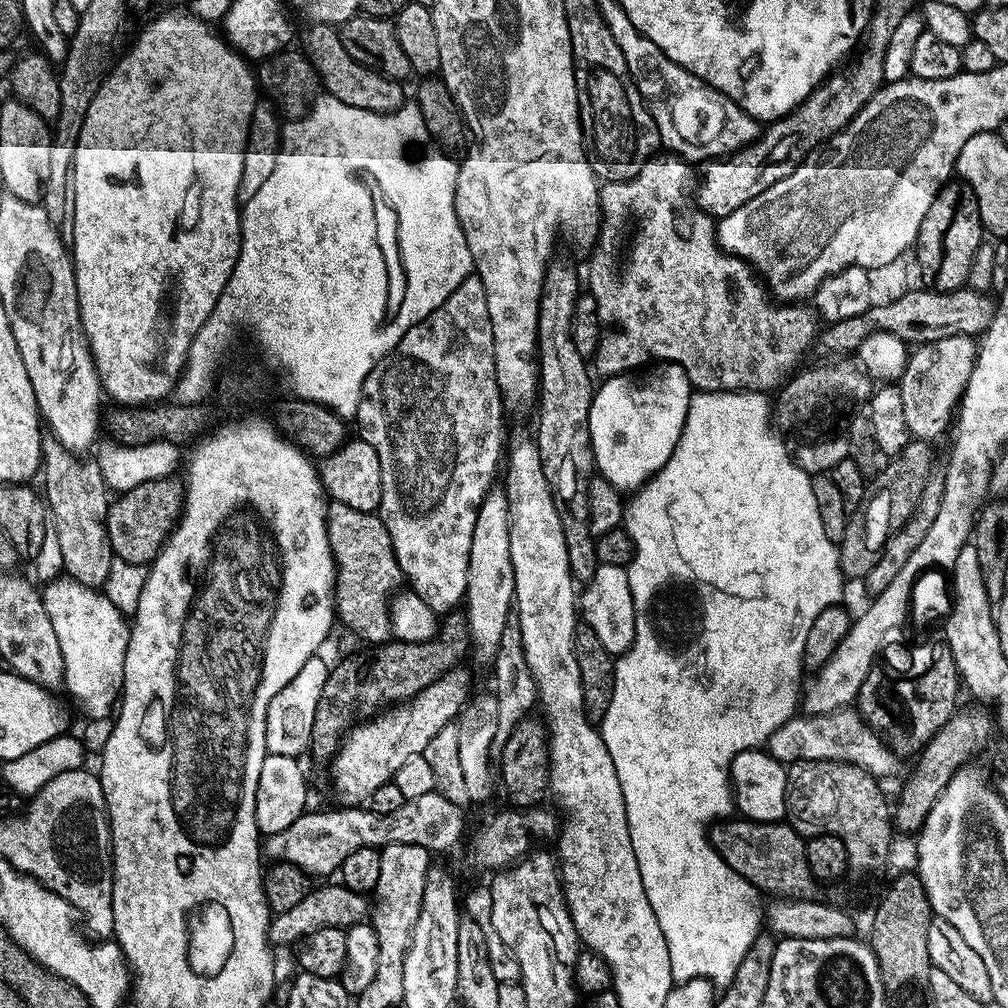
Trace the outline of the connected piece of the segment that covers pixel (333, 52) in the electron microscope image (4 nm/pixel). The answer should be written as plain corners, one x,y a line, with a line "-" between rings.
312,24
308,32
308,60
316,67
320,76
323,91
329,96
338,98
350,106
358,106
371,112
399,112
406,103
404,97
405,85
398,80
391,80
381,72
368,67
367,64
353,60
340,41
340,33
330,24

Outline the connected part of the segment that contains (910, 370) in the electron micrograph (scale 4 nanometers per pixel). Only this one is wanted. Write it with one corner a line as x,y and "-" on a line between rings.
951,335
915,347
908,357
897,388
909,433
915,439
934,440
951,423
955,408
964,394
966,382
973,373
978,351
977,341
966,335

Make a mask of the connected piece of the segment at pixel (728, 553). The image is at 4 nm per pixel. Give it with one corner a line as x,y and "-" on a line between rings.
701,392
693,393
690,400
690,406
687,407
686,422
683,424
683,432
679,436
678,444
674,448
673,454
666,462
666,466
662,470
656,472
652,479
647,480
640,488
635,489
633,500
627,501
622,528
628,533
632,540
632,560
629,561
626,572
628,576
628,584
630,584
630,592
632,594
633,608
636,611
636,633
634,634
632,645
620,655
615,657
614,663
614,694
610,698
610,710
606,710
604,719
599,721
598,727
600,737
606,742
606,750
610,750
610,758
614,758
614,770
618,770
618,782
622,782
622,798
626,798
626,822
630,830
630,842
634,846
634,858
638,858
638,870
642,874
642,886
646,890
646,898
650,898
650,906
654,906
654,918
658,918
658,926
662,926
662,934
666,938
666,946
670,950
670,970
672,971
673,981
683,982
685,980
711,980
713,985
727,986
732,983
734,974
738,970
738,966
742,962
742,958
746,958
746,950
750,950
750,946
756,937
762,932
762,908
756,905
756,896
758,897
758,889
750,882
746,882
746,878
742,878
742,874
738,874
734,870
730,870
730,866
726,866
726,862
712,848
712,841
708,839
708,828
718,820
723,820
733,811
734,801
732,799
732,786
730,783
730,769
732,760
738,754
742,754
746,750
753,748
752,740
700,740
700,736
736,736
740,732
740,716
744,719
744,732
748,736
767,737
770,730
783,726
792,717
795,717
798,712
798,680
800,672
802,673
802,658
803,647
806,644
806,636
810,631
810,626
822,610
830,606
837,605
842,599
842,590
846,580
840,568
840,552
839,547
830,539
826,538
826,532
823,529
822,518
819,517
818,506
815,505
814,490
812,484
812,476
804,472
796,464
791,451
787,450
783,440
778,436
779,431
774,427
773,418
774,408
771,404
767,393
749,392

